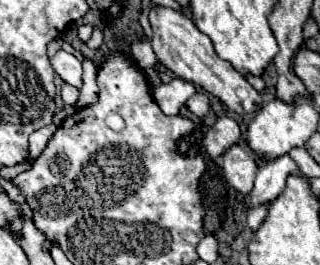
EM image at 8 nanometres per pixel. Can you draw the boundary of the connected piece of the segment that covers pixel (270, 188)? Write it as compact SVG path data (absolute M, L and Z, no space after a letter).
M288 154L262 164L258 174L256 174L254 190L246 196L244 202L250 208L254 208L254 206L258 206L258 204L262 204L266 200L278 198L284 192L284 188L286 188L288 176L294 174L294 172L298 172L298 166Z

